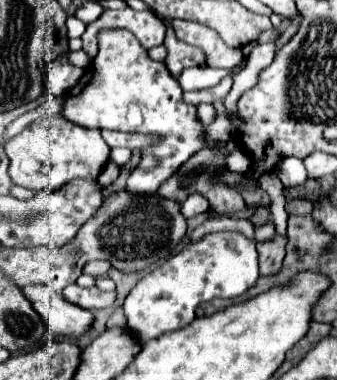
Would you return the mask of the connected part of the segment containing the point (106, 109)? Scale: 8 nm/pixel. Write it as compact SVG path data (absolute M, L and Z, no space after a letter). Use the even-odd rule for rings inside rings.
M100 31L100 51L92 65L84 71L80 83L72 87L64 95L64 105L62 105L62 115L76 123L84 125L90 129L114 129L114 131L124 131L124 133L156 133L162 135L162 143L156 147L146 147L142 153L142 159L136 169L132 169L126 191L132 191L136 195L144 193L156 193L158 187L172 177L182 163L186 163L196 151L202 149L202 127L196 121L196 107L186 105L182 101L182 87L180 83L168 73L164 63L152 61L146 53L146 49L140 45L140 41L130 33L130 31Z

